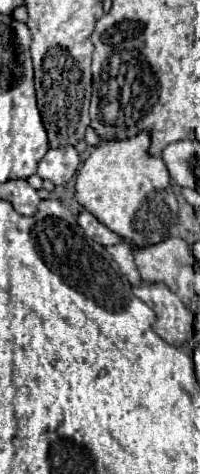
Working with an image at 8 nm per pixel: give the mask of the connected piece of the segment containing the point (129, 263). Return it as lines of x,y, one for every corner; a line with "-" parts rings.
126,243
108,247
108,253
114,257
114,261
120,265
120,271
126,275
126,279
128,279
132,285
142,285
140,273
138,273
138,269
136,269
136,265
134,265
132,249
130,249

